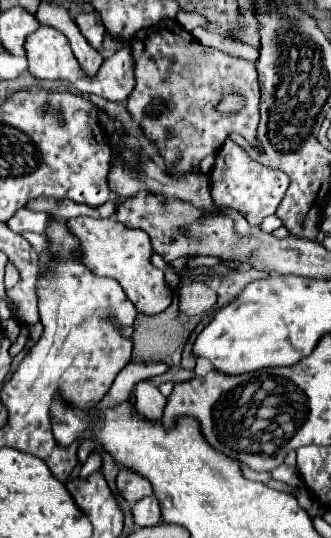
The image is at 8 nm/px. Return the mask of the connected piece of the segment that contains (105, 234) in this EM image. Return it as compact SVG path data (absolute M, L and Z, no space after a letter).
M79 216L79 218L67 220L67 224L69 224L69 230L81 240L81 254L83 254L85 266L97 276L115 278L139 312L159 314L171 304L173 288L165 282L163 270L157 270L151 264L153 250L149 244L149 236L145 236L145 232L125 228L123 224L117 224L117 220L113 218L95 220L95 218Z

